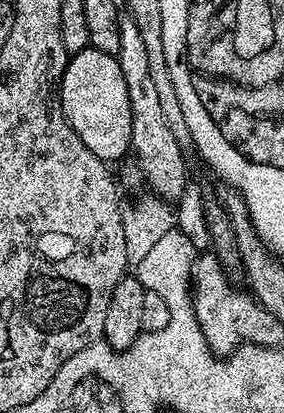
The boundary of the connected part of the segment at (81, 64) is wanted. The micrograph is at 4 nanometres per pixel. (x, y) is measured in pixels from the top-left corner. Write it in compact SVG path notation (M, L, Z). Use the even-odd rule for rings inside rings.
M93 48L73 55L67 61L60 93L62 111L70 127L102 162L114 164L117 158L128 154L132 140L132 104L128 102L128 84L124 84L124 72L120 72L115 55Z

